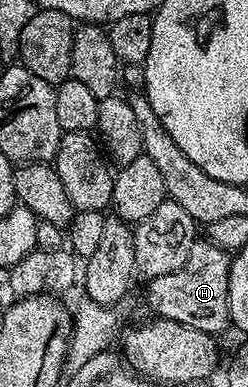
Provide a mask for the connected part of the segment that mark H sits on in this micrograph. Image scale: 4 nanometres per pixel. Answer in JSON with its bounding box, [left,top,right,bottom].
[146,238,231,334]

